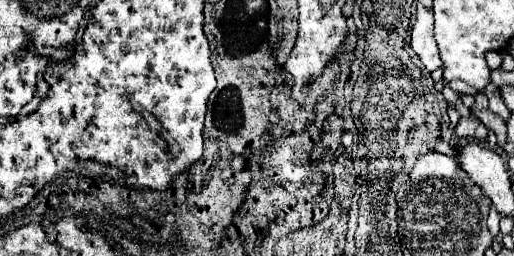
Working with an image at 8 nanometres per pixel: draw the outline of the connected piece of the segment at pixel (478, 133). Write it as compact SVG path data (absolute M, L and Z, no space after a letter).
M474 115L460 117L460 121L456 125L456 133L458 133L458 137L478 139L478 141L486 139L486 127L484 127L484 123L478 117L474 117Z

